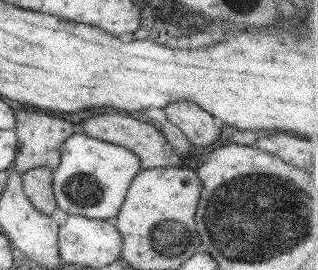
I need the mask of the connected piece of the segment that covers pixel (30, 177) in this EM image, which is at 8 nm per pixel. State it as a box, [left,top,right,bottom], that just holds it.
[22,166,57,216]

